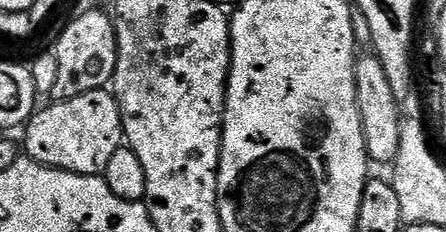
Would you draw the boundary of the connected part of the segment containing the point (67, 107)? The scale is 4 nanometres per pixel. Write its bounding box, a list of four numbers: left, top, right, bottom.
[22,89,125,176]

